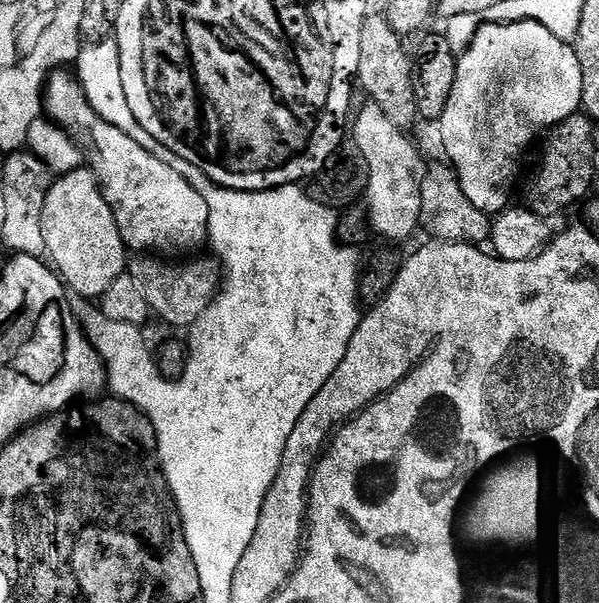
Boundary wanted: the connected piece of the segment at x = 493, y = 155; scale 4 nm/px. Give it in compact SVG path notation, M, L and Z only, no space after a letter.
M507 21L504 25L484 25L476 31L471 38L469 47L465 52L458 54L457 79L453 79L453 95L449 95L449 103L445 103L445 111L437 122L439 133L443 136L443 149L447 152L446 160L454 169L457 179L461 183L461 191L465 191L465 199L473 203L482 213L498 215L512 204L511 192L515 189L515 180L519 177L519 164L527 153L527 148L535 140L542 138L544 134L560 125L565 119L569 119L580 112L583 103L583 80L581 79L581 63L575 54L574 44L557 39L549 27L541 27L536 21Z

